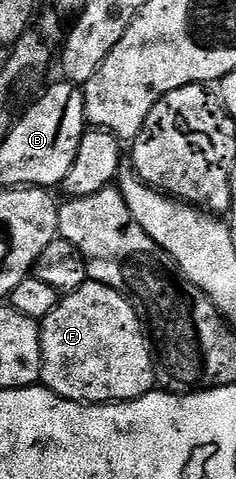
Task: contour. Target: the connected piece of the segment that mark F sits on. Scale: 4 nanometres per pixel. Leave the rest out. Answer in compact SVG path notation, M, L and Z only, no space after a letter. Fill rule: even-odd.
M89 279L78 291L61 296L58 307L40 322L40 342L40 381L43 388L62 399L78 401L81 405L107 405L145 397L157 388L156 362L144 322L123 295L97 281Z

